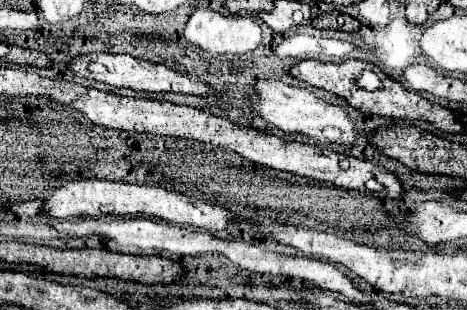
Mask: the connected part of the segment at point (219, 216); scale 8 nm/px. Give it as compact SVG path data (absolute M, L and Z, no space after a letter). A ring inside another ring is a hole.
M77 180L67 182L61 188L55 188L49 198L43 200L43 208L37 214L41 222L79 222L79 220L105 220L113 222L119 218L133 216L157 216L177 224L191 224L205 230L221 230L231 224L235 218L233 212L221 206L207 204L197 198L189 198L179 192L169 192L153 186L125 184L125 182L109 182L109 180Z

